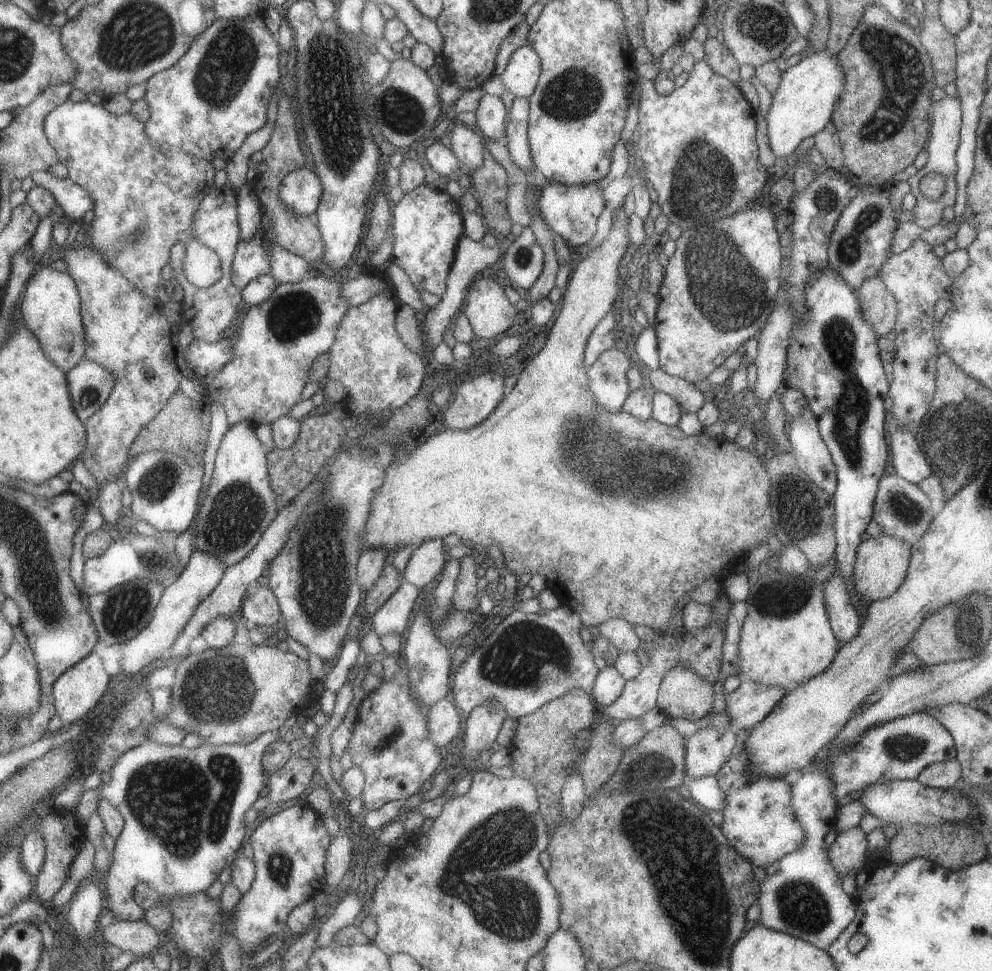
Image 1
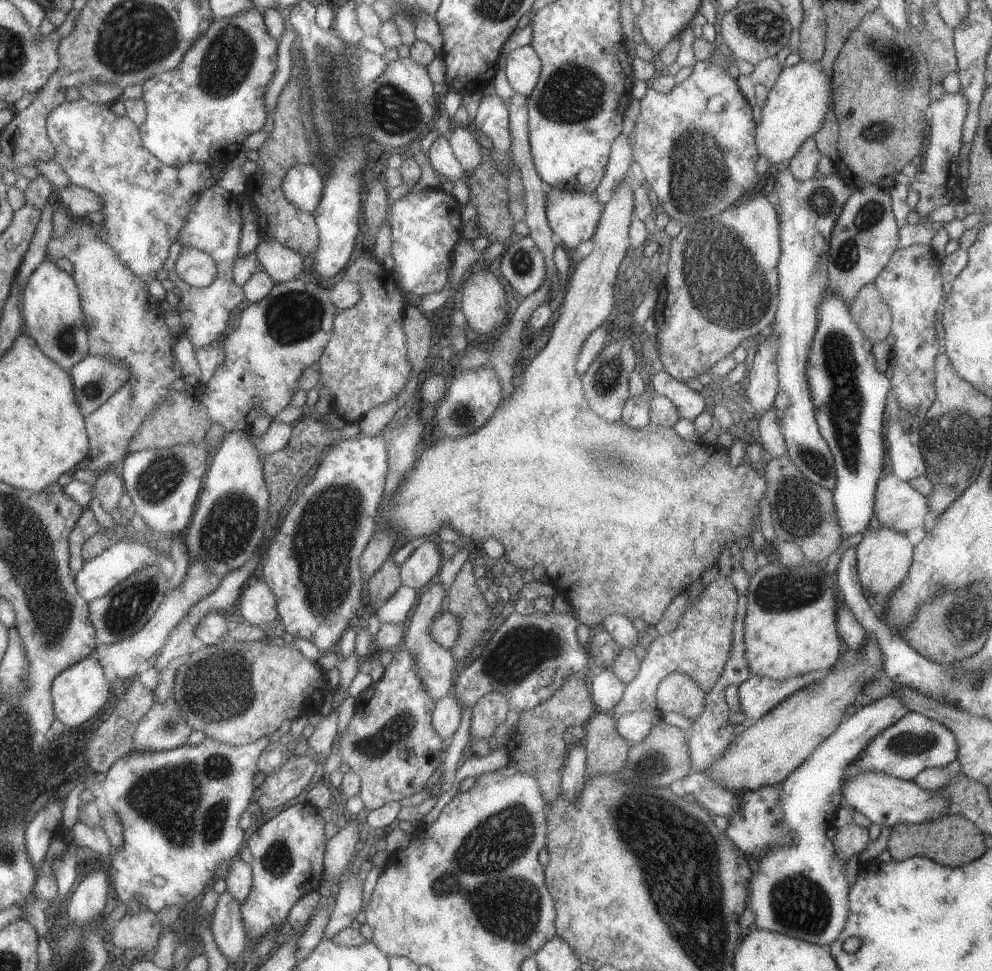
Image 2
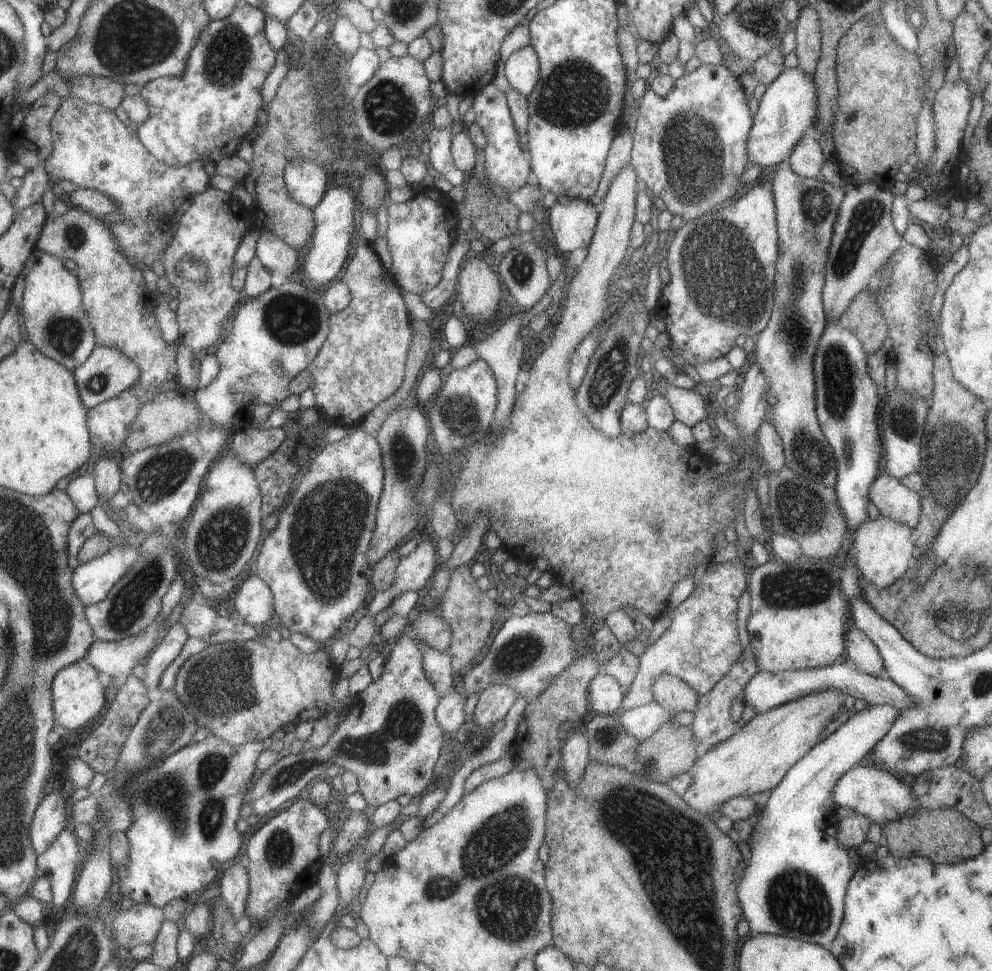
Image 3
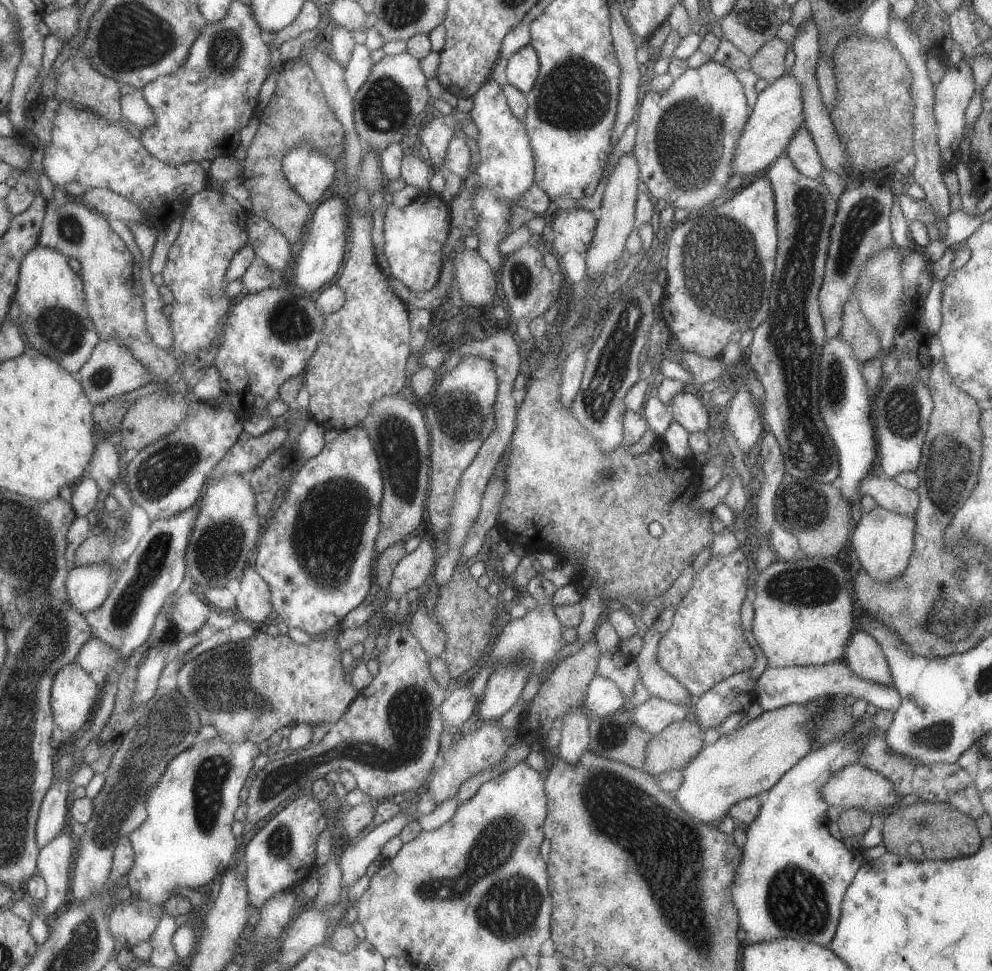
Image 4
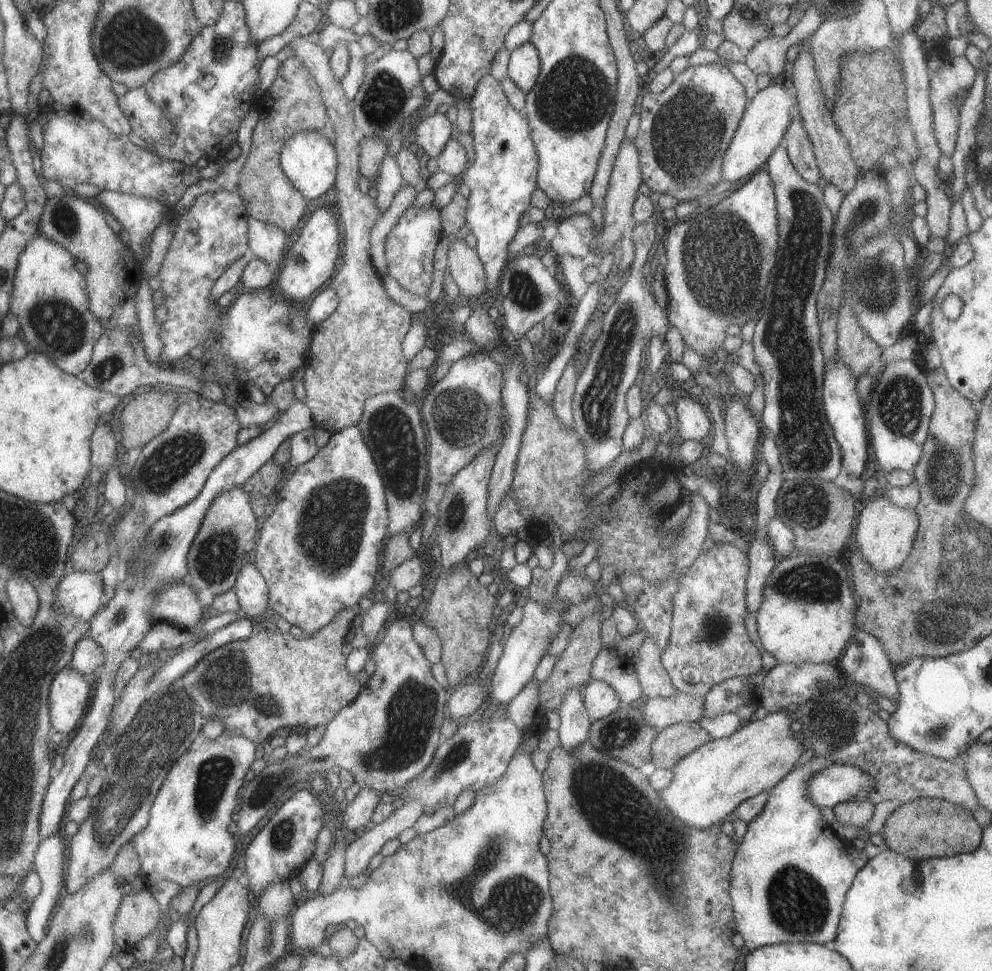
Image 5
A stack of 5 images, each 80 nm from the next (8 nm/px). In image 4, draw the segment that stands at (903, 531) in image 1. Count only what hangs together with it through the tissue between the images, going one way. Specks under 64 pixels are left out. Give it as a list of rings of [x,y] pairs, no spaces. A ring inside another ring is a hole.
[[[869,476],[858,486],[861,494],[869,494],[876,502],[877,507],[896,515],[907,515],[914,520],[914,514],[918,505],[918,492],[899,486],[892,478],[882,476],[877,478]]]

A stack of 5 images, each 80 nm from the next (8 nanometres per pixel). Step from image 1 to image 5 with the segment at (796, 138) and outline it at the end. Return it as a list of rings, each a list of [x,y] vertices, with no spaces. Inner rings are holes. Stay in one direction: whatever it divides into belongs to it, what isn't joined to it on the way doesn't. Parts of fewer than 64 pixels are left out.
[[[786,76],[758,90],[745,107],[737,130],[725,151],[720,173],[722,181],[739,180],[747,174],[755,174],[767,162],[769,155],[781,145],[783,135],[791,122],[792,106],[796,104],[795,91]]]

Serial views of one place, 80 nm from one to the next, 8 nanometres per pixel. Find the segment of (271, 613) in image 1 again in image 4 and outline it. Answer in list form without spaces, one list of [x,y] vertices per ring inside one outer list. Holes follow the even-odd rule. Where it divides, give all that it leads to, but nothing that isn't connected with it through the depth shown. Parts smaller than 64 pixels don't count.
[[[247,568],[241,578],[240,586],[236,597],[238,610],[245,620],[263,624],[274,609],[269,583],[255,568]]]

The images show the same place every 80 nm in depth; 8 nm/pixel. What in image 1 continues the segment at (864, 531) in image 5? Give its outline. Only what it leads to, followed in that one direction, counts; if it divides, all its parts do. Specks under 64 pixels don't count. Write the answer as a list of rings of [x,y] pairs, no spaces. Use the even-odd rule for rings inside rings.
[[[881,535],[861,541],[856,548],[851,582],[852,588],[865,606],[871,601],[878,601],[892,595],[905,578],[910,559],[909,544],[898,541],[893,537]]]

